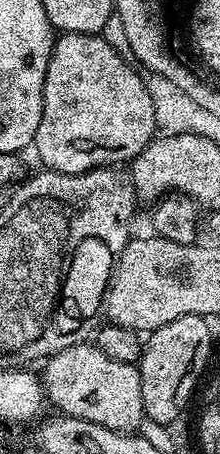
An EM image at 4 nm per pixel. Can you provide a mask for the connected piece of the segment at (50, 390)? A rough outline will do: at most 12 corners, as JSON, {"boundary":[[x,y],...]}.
{"boundary":[[96,344],[44,362],[58,414],[133,431],[146,420],[137,365]]}

